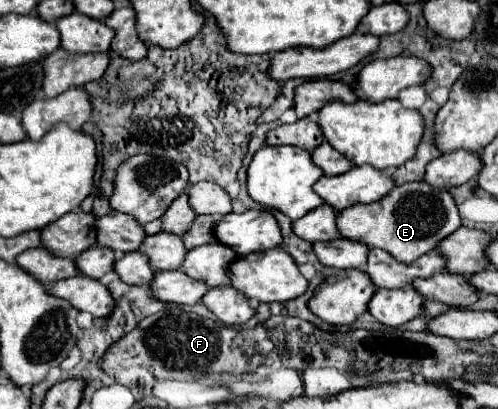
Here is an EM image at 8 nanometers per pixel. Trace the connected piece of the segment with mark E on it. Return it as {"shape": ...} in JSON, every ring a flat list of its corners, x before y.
{"shape":[[407,182,405,186,395,186,391,190,391,194,387,194,379,202,357,204,357,206,341,210,337,224,339,224,339,232,341,232,343,238,363,242,369,248,383,248,383,250,391,252,397,260,413,262,419,256,435,250,437,244,443,238,447,238,449,234,453,234,461,226,461,216,459,216,457,204,455,204,455,200,453,200,453,196,451,196,449,190,441,190,439,192,439,190,431,188,427,182]]}

